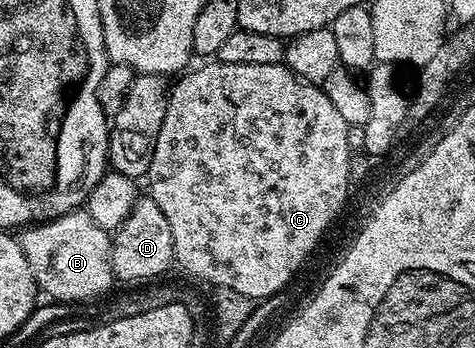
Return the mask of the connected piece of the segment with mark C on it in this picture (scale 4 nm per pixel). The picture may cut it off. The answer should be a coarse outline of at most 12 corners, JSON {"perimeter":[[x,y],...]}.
{"perimeter":[[277,65],[170,84],[178,266],[264,301],[344,210],[349,124]]}

